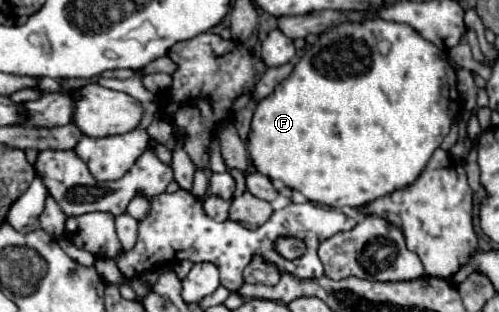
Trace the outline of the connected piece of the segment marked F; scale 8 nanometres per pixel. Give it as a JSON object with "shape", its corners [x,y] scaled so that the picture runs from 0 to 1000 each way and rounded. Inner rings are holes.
{"shape":[[[749,58],[729,77],[693,71],[685,83],[669,83],[669,90],[653,96],[649,109],[641,109],[641,128],[629,147],[613,154],[609,179],[597,192],[585,237],[565,269],[557,269],[557,282],[549,282],[549,295],[541,308],[525,314],[513,333],[493,474],[497,474],[505,526],[513,532],[513,545],[521,558],[537,564],[541,577],[565,577],[585,609],[601,609],[613,628],[613,641],[641,647],[641,654],[669,660],[669,667],[685,667],[685,660],[717,667],[754,635],[766,635],[798,603],[826,590],[838,571],[838,558],[846,551],[846,538],[858,526],[866,487],[886,462],[886,449],[898,429],[902,397],[914,385],[914,365],[922,346],[926,346],[926,321],[922,321],[922,301],[914,282],[914,231],[902,212],[894,173],[882,154],[874,154],[870,141],[862,141],[858,128],[850,128],[830,90],[822,90],[814,77],[774,71],[766,58]],[[762,128],[782,128],[782,141],[786,141],[782,173],[762,173],[754,160],[754,141]]]}

